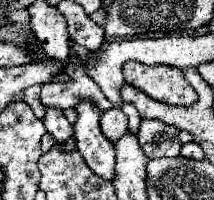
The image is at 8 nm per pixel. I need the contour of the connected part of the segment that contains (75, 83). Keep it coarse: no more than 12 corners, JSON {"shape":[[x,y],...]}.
{"shape":[[71,52],[69,80],[41,88],[43,106],[75,108],[89,100],[101,112],[113,104],[83,74],[79,56]]}

